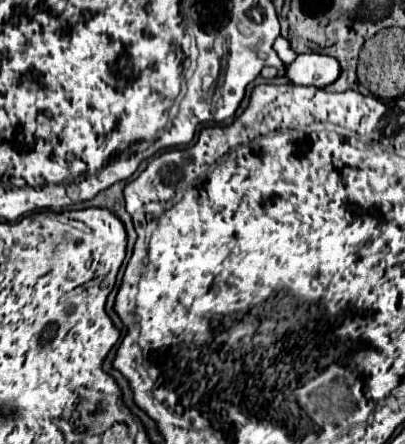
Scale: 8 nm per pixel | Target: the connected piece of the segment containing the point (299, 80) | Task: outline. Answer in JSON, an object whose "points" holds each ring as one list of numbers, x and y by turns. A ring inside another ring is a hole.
{"points":[[300,54,292,64,288,64,286,76,294,84,318,86,326,68,328,68,328,84,332,84,340,76,340,64,336,58,324,54]]}

